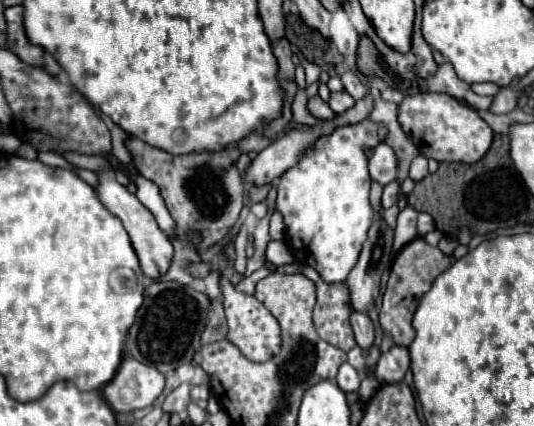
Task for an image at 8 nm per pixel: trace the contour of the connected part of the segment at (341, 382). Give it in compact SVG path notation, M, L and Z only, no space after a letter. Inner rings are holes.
M344 363L344 365L340 367L338 375L336 375L336 383L338 383L338 387L340 387L342 391L346 391L346 393L350 393L350 391L358 391L358 387L360 387L358 371L356 371L352 365Z

